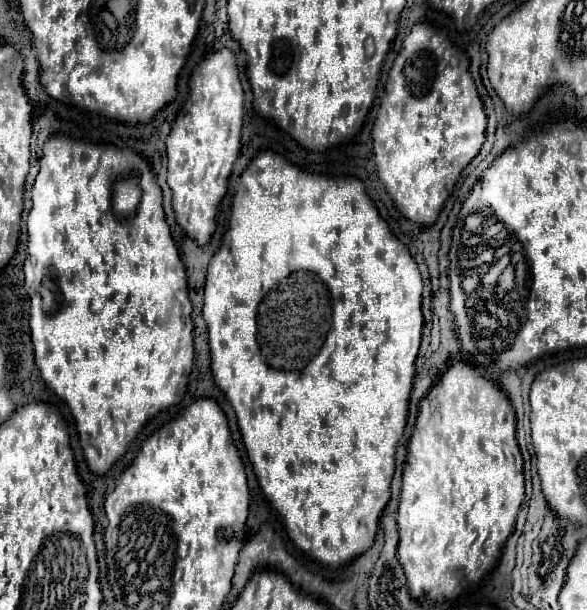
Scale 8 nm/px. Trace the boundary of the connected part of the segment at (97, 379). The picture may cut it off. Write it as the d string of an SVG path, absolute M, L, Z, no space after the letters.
M51 134L43 146L41 170L31 188L33 208L27 216L27 260L23 264L25 272L25 290L31 298L31 338L35 346L35 364L43 376L43 380L55 390L59 398L63 398L77 424L79 442L85 454L89 468L95 474L105 474L111 464L125 454L129 442L143 428L143 424L161 412L183 400L189 374L193 368L193 322L191 322L191 302L187 294L187 276L179 256L179 250L171 238L169 224L163 212L163 194L157 186L155 172L147 158L129 148L117 148L113 144L91 144L85 140L69 138L65 134Z

